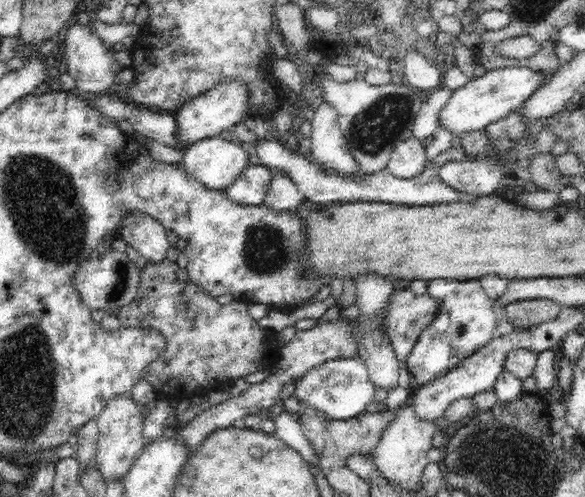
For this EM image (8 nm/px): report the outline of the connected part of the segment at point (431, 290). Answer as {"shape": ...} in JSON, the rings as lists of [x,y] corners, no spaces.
{"shape":[[[434,279],[427,281],[427,293],[438,303],[435,319],[419,334],[414,348],[407,355],[406,365],[413,376],[411,391],[432,382],[461,360],[496,338],[497,318],[494,303],[486,295],[479,279]]]}

